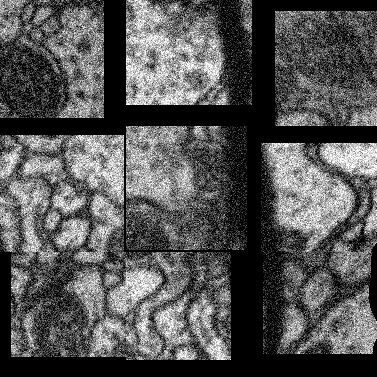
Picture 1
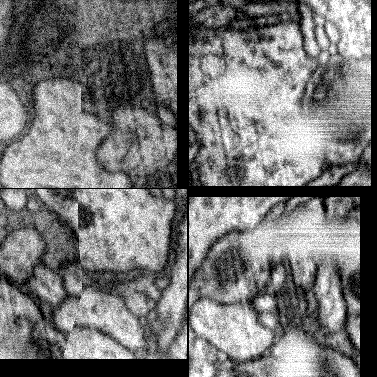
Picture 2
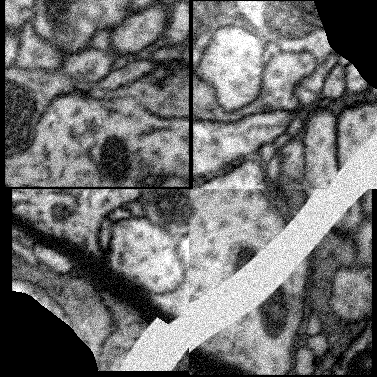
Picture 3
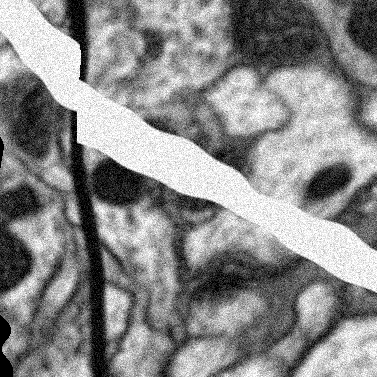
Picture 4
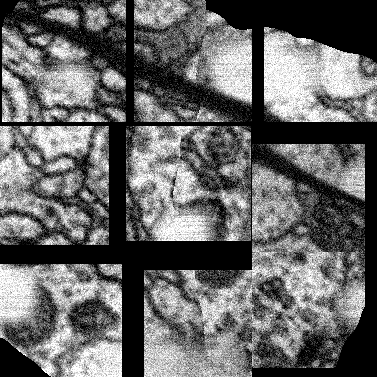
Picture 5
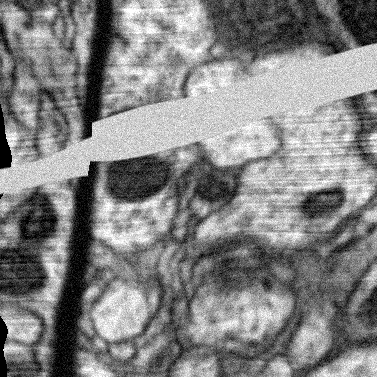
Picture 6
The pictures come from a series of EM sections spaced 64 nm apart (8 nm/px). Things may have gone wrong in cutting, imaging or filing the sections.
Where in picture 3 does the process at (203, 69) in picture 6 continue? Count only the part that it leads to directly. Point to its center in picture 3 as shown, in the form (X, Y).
(139, 257)

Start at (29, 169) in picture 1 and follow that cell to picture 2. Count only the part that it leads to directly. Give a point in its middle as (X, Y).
(332, 177)

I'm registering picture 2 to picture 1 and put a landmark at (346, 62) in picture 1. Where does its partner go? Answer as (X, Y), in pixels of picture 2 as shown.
(22, 35)

